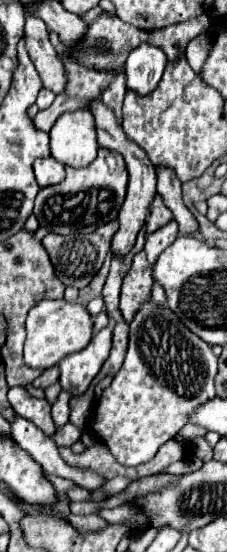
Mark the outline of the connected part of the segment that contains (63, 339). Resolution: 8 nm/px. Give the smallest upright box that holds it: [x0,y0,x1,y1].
[24,300,92,368]

